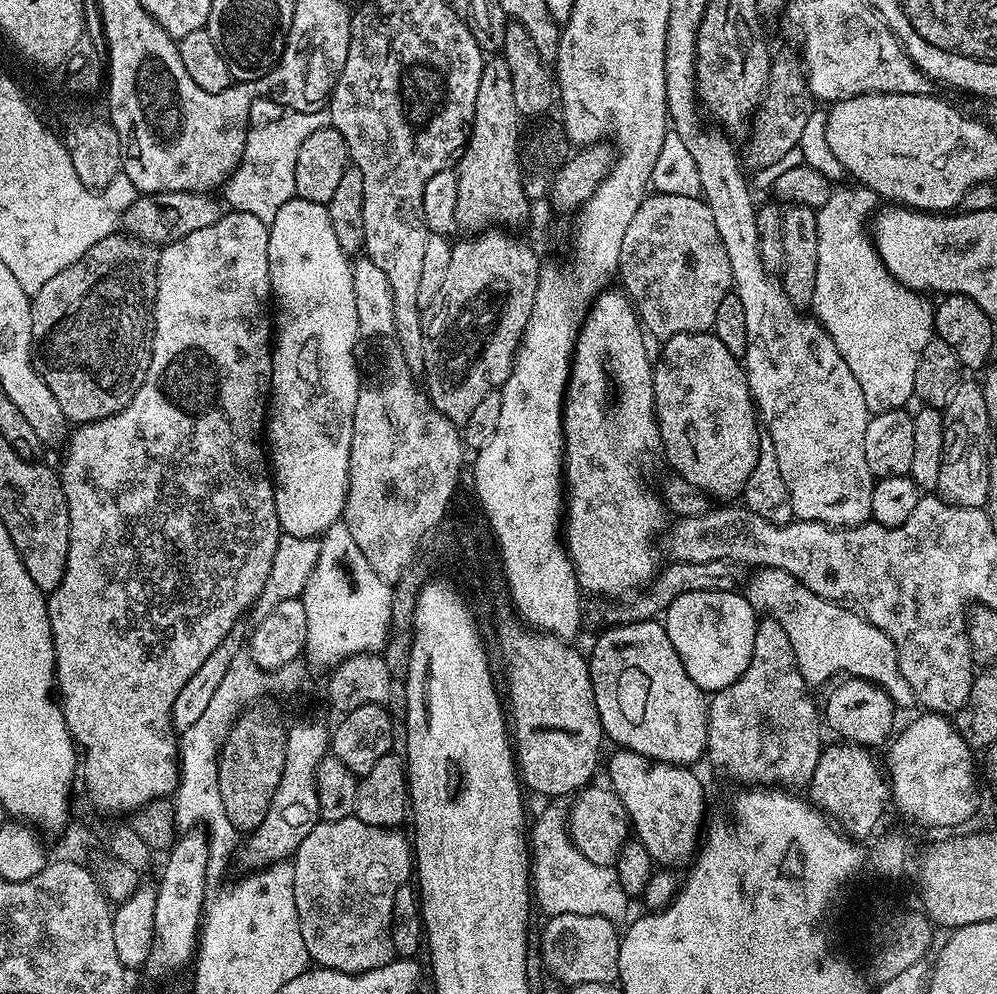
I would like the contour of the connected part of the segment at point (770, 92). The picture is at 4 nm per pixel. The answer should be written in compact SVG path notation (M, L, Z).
M777 55L768 71L768 84L764 95L760 97L751 117L752 133L742 148L742 164L745 169L755 170L778 163L784 154L795 147L801 147L804 131L808 128L808 119L812 116L814 101L808 83L802 71L799 55Z

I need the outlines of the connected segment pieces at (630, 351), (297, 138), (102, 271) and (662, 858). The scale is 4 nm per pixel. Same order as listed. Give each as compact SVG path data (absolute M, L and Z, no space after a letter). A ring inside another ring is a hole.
M604 290L597 295L587 309L584 322L580 325L580 335L576 338L576 348L572 351L572 372L568 376L568 390L564 394L564 487L566 489L566 515L562 520L562 539L572 565L576 568L576 581L585 593L594 592L598 596L627 597L633 590L640 590L655 577L658 564L652 561L652 539L665 531L664 512L666 505L661 493L656 492L644 481L644 463L652 451L660 448L660 427L656 425L656 403L654 402L654 382L652 370L653 357L648 357L646 333L636 315L635 307L623 291ZM608 372L612 375L612 384L616 387L616 401L608 404Z
M327 107L316 112L285 111L278 122L257 124L251 129L244 143L244 153L238 166L232 169L232 175L226 181L228 188L229 209L246 214L254 214L258 222L269 225L274 222L274 214L286 206L296 196L294 186L294 166L298 166L298 150L302 150L302 142L314 134L314 130L329 127L332 115Z
M113 234L102 238L78 262L74 262L66 270L54 274L42 290L38 290L31 297L32 302L32 361L46 386L50 386L54 398L58 398L58 406L62 406L62 414L73 425L89 424L107 416L118 414L134 398L134 394L142 386L152 361L152 311L156 305L156 291L158 290L158 258L160 257L157 245L145 244L136 236L127 234Z
M620 748L616 750L616 753L608 760L608 776L612 781L610 781L610 787L613 792L616 793L616 797L626 806L628 811L628 818L630 821L631 831L634 833L635 839L642 842L642 846L646 846L646 850L650 854L650 858L657 865L660 866L677 866L685 860L685 862L691 861L693 859L694 853L697 851L698 845L702 840L702 829L706 824L706 812L704 816L704 784L699 780L698 777L692 773L693 769L691 767L682 764L667 764L661 760L651 760L646 758L642 754L637 752L631 752L629 748Z

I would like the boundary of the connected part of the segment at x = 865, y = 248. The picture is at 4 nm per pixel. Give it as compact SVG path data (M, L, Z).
M863 186L852 187L856 188L829 191L824 205L816 209L818 270L814 278L814 298L810 308L826 334L834 338L838 354L846 358L850 374L854 374L854 378L858 378L858 386L862 386L869 413L875 414L904 408L907 400L913 399L914 373L918 370L918 361L922 359L922 350L926 350L926 342L934 338L934 304L928 301L927 295L899 284L888 273L882 258L876 253L876 245L866 231L870 217L877 211L878 197L875 192Z

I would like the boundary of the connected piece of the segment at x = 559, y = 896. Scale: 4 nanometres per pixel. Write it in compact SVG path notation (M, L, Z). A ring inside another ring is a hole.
M562 807L548 808L536 821L530 824L530 888L534 893L537 905L545 908L545 913L557 916L563 912L570 914L586 914L587 916L605 916L606 919L616 922L619 916L627 910L630 897L626 890L622 890L622 882L618 882L615 867L595 864L586 858L574 846L568 836L566 812Z

